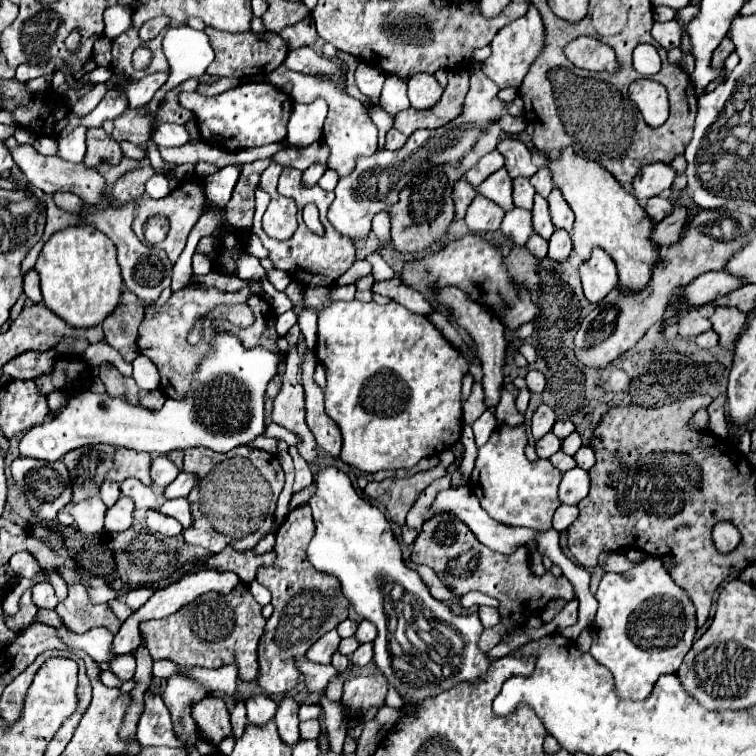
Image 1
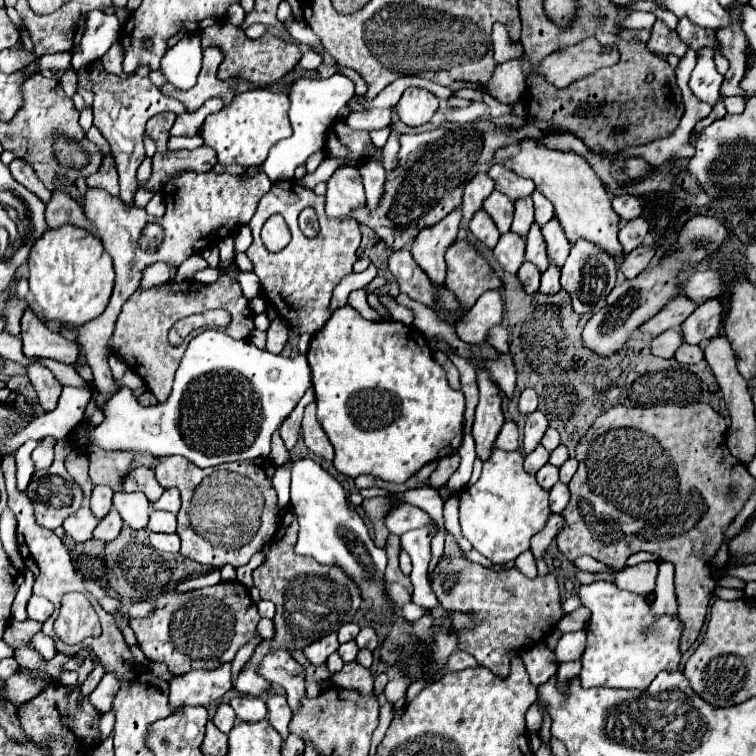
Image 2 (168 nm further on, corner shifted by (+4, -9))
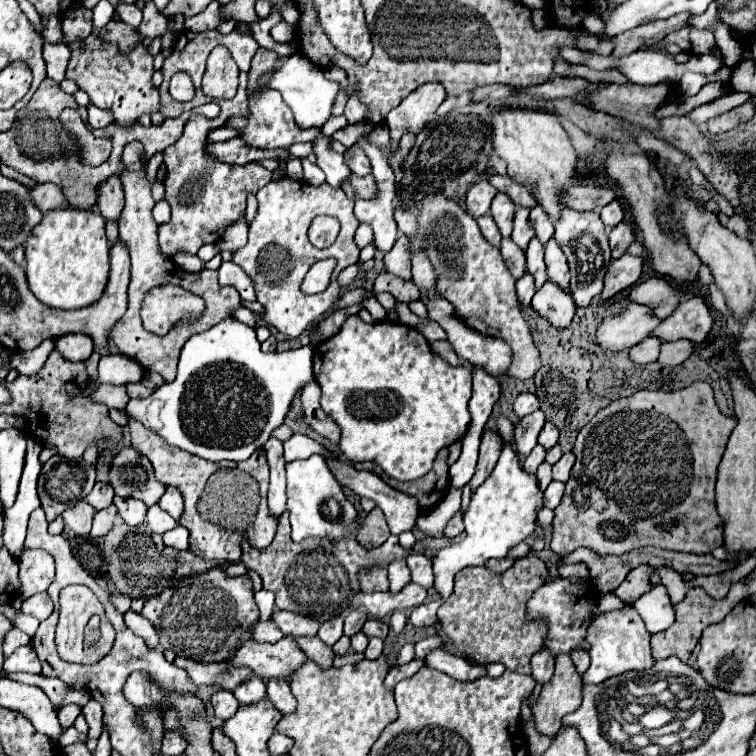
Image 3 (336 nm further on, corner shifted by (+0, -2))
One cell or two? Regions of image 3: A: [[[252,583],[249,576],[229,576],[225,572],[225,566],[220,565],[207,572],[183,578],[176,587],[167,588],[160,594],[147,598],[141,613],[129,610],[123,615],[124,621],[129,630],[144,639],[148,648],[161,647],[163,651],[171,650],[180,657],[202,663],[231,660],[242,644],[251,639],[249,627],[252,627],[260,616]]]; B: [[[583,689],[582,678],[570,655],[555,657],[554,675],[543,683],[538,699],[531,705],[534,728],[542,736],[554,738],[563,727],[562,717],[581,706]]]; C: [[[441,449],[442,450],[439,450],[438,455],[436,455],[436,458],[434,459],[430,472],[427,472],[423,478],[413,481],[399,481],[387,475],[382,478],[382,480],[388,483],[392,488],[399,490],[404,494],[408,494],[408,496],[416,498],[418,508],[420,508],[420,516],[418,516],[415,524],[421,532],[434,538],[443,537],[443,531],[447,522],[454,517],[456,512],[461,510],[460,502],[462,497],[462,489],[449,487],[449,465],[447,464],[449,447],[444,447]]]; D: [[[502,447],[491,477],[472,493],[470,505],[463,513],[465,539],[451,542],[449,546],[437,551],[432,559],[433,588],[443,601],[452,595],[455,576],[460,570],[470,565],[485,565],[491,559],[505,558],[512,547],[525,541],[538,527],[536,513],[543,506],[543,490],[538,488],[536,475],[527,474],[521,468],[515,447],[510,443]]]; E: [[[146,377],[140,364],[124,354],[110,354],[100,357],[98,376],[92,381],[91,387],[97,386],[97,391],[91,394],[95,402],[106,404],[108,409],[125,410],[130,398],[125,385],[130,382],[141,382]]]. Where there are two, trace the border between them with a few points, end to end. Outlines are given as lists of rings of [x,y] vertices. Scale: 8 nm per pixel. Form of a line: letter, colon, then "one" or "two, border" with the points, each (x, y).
A: two, border (140, 613), (157, 632), (159, 646)
B: one
C: two, border (450, 488), (435, 505), (420, 514)
D: one
E: two, border (124, 385), (101, 383), (97, 386)

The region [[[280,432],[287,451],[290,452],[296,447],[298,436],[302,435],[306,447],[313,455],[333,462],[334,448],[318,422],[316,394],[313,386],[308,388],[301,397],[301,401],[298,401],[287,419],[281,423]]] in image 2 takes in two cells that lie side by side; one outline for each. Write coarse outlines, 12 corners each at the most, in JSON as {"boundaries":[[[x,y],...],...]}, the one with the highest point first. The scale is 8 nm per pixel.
{"boundaries":[[[313,386],[281,423],[281,437],[292,451],[301,435],[306,405],[316,402]],[[316,402],[305,407],[301,435],[313,455],[333,462],[334,448],[318,422]]]}

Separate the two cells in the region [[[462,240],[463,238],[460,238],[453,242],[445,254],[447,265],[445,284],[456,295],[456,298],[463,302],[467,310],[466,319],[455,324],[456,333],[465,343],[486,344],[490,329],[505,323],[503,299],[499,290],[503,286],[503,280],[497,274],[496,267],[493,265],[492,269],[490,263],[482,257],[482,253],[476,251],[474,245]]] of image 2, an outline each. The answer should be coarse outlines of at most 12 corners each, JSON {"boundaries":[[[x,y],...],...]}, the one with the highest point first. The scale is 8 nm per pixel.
{"boundaries":[[[460,238],[445,254],[445,284],[469,310],[503,280]],[[499,289],[482,293],[455,324],[465,343],[486,344],[504,325]]]}

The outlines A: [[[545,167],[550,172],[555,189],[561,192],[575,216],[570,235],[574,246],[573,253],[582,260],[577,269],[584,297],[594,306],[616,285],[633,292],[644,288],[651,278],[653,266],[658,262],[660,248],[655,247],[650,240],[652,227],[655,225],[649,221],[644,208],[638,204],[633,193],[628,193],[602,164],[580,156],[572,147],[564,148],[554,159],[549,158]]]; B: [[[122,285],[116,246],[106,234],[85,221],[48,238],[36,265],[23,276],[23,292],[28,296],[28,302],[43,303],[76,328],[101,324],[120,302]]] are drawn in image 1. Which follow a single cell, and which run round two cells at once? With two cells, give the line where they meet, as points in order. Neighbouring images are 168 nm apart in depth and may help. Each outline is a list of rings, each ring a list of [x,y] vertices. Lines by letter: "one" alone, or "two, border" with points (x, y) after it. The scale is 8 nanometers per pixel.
A: two, border (582, 261), (587, 258), (595, 246), (601, 247), (615, 263), (619, 284)
B: two, border (33, 269), (39, 278), (39, 288), (43, 302)

